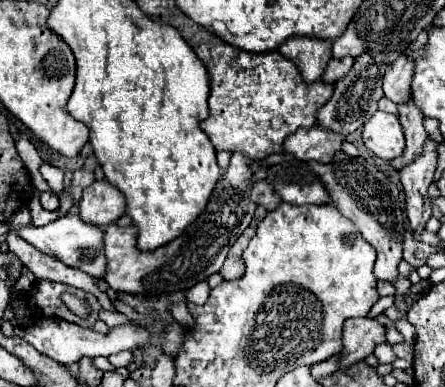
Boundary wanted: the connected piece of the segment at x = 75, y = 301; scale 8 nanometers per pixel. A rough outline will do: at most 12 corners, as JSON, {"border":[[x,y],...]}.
{"border":[[62,294],[62,302],[76,316],[88,318],[90,308],[86,300]]}

